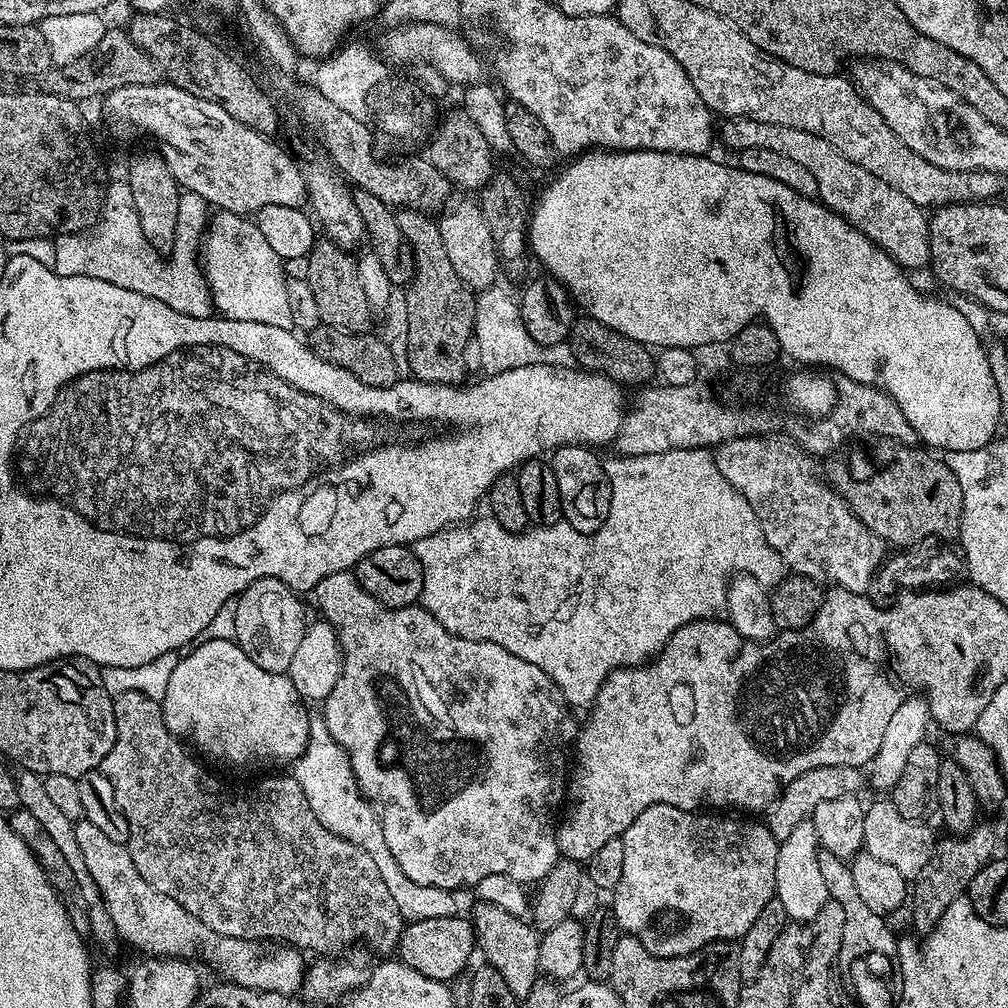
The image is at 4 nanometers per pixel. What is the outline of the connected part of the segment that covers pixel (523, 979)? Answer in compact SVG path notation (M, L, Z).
M479 902L473 903L470 913L474 921L478 948L486 959L487 967L498 970L506 986L520 1001L524 1001L534 990L540 971L540 936L537 929L525 918L514 918L514 914L506 914L506 910L498 906L490 906Z

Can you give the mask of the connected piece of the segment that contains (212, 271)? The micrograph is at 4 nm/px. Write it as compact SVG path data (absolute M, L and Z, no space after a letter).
M217 211L202 237L202 275L208 279L212 307L225 320L262 322L266 326L292 328L290 301L286 295L285 261L274 254L255 219Z

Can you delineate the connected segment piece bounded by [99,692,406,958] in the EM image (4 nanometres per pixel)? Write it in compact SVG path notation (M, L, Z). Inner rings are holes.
M127 692L127 693L126 693L126 694L118 694L118 695L117 695L117 696L115 696L115 697L114 697L114 699L113 699L113 701L112 701L112 705L113 705L113 706L114 706L114 722L115 722L115 723L116 723L116 741L115 741L115 742L114 742L114 746L113 746L113 747L112 747L112 749L111 749L111 750L110 750L110 754L106 754L106 758L105 758L105 759L104 759L104 760L103 760L103 762L102 762L102 763L101 763L101 764L100 764L100 766L99 766L99 771L101 771L101 772L103 772L103 773L104 773L104 776L105 776L105 777L106 777L106 778L110 778L110 782L111 782L111 783L112 783L112 785L113 785L113 786L114 786L114 796L115 796L115 798L116 798L116 801L117 801L117 802L118 802L118 806L119 806L119 807L120 807L120 813L121 813L121 814L122 814L122 815L124 815L124 817L125 817L125 818L126 818L126 820L127 820L127 822L128 822L128 842L127 842L127 845L128 845L128 853L129 853L129 854L130 854L130 858L134 858L134 866L135 866L135 867L136 867L136 869L137 869L137 870L138 870L138 874L142 874L142 878L146 878L146 882L150 882L150 886L154 886L154 890L158 890L158 891L159 891L159 892L161 892L161 893L162 893L162 894L166 894L166 895L167 895L167 896L169 896L169 897L170 897L170 898L174 898L174 902L178 902L178 906L182 906L182 907L183 907L183 908L184 908L184 909L185 909L185 910L186 910L186 911L188 911L188 912L189 912L189 913L190 913L190 914L194 914L194 918L198 918L198 919L199 919L199 920L201 920L201 922L202 922L202 923L204 923L204 924L205 924L205 925L206 925L206 926L210 926L210 930L214 930L214 931L215 931L215 932L216 932L216 933L218 933L218 934L219 934L219 936L229 936L229 937L230 937L230 938L238 938L238 939L239 939L239 940L250 940L250 941L253 941L253 942L265 942L265 941L264 941L264 940L280 940L280 941L276 941L276 942L283 942L283 943L284 943L284 944L285 944L285 945L288 945L288 946L295 946L295 947L296 947L296 948L297 948L297 949L300 949L300 950L305 950L305 949L304 949L304 948L309 948L309 950L310 950L310 951L312 951L312 952L314 952L314 953L312 953L312 954L340 954L340 953L338 953L338 952L340 952L340 951L342 951L342 950L343 950L343 948L348 948L348 947L350 947L350 946L351 946L351 944L360 944L360 943L364 943L364 944L369 944L369 946L370 946L370 947L372 947L372 948L373 948L373 950L374 950L374 951L376 951L376 952L377 952L377 954L378 954L378 955L377 955L377 957L380 957L380 958L388 958L388 957L391 957L391 956L392 956L392 955L393 955L393 953L395 953L395 952L396 952L396 951L397 951L397 949L399 949L399 947L400 947L400 939L401 939L401 938L402 938L402 936L403 936L403 934L404 934L404 930L405 930L405 927L406 927L406 921L405 921L405 918L404 918L404 916L403 916L403 914L402 914L402 913L401 913L401 912L400 912L400 907L399 907L399 906L398 906L398 902L394 902L394 894L390 894L390 890L389 890L389 889L388 889L388 888L387 888L387 886L386 886L386 882L385 882L385 880L383 880L383 879L382 879L382 874L381 874L381 873L380 873L380 871L378 871L378 866L377 866L377 865L376 865L376 864L375 864L375 863L374 863L374 858L370 858L370 854L366 854L366 850L362 850L362 846L354 846L354 842L346 842L346 838L338 838L338 834L334 834L334 833L333 833L333 832L331 832L331 831L330 831L330 830L326 830L326 826L322 826L322 822L318 822L318 818L314 818L314 810L310 810L310 802L309 802L309 801L308 801L308 799L307 799L307 798L306 798L306 794L305 794L305 793L304 793L304 791L303 791L303 790L302 790L302 786L301 786L301 785L300 785L300 784L299 784L299 782L297 782L297 781L296 781L296 778L295 778L295 775L292 775L292 774L288 774L288 776L268 776L268 777L266 777L266 778L265 778L265 780L260 780L260 781L258 781L258 782L257 782L257 784L252 784L252 785L250 785L250 786L249 786L249 788L231 788L231 786L230 786L230 785L228 785L228 784L223 784L223 782L222 782L222 781L220 781L220 780L219 780L219 778L218 778L218 777L216 777L216 776L215 776L215 774L214 774L214 773L212 773L212 772L207 772L207 770L206 770L206 769L204 769L204 768L203 768L203 766L202 766L202 765L200 765L200 764L199 764L199 762L198 762L198 761L196 761L196 760L195 760L195 758L194 758L194 757L192 757L192 756L191 756L191 754L190 754L190 753L188 753L188 752L187 752L187 750L188 750L188 751L189 751L189 749L188 749L188 748L187 748L187 747L185 747L185 745L184 745L184 744L183 744L183 743L182 743L182 741L181 741L181 739L180 739L180 737L178 737L178 736L173 736L173 735L172 735L172 732L171 732L171 730L169 730L169 728L168 728L168 727L166 727L166 725L165 725L165 724L164 724L164 709L163 709L163 707L162 707L162 704L161 704L161 701L158 701L158 700L155 700L155 699L154 699L154 698L146 698L146 694L138 694L138 693L137 693L137 692Z

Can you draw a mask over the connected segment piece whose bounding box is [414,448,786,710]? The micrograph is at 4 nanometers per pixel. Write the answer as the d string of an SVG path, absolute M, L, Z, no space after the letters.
M679 448L649 456L616 454L613 457L613 460L607 461L606 464L612 495L610 514L602 527L596 529L595 532L587 534L577 532L567 522L532 526L522 532L508 532L496 520L476 518L467 526L444 528L440 532L417 540L414 545L418 562L422 562L424 567L424 581L419 603L426 611L434 614L434 618L438 618L438 622L442 622L442 626L446 626L450 634L467 640L494 642L510 650L510 654L518 654L518 658L526 658L526 662L534 662L538 670L545 672L556 683L565 700L576 710L584 707L587 709L595 701L602 682L606 682L606 678L616 668L635 668L638 664L651 661L653 657L664 651L668 639L682 626L695 620L711 620L719 617L728 606L726 585L730 574L750 575L763 588L769 590L775 588L786 575L782 558L774 550L774 546L766 542L766 534L762 534L762 526L750 502L746 502L746 498L742 498L742 494L738 494L738 490L734 490L734 486L730 486L726 478L722 478L711 451L702 448Z

